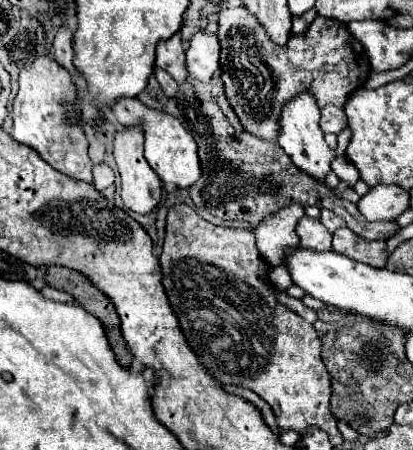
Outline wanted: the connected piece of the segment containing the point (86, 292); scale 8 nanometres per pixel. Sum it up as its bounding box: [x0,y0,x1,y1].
[46,265,132,367]

